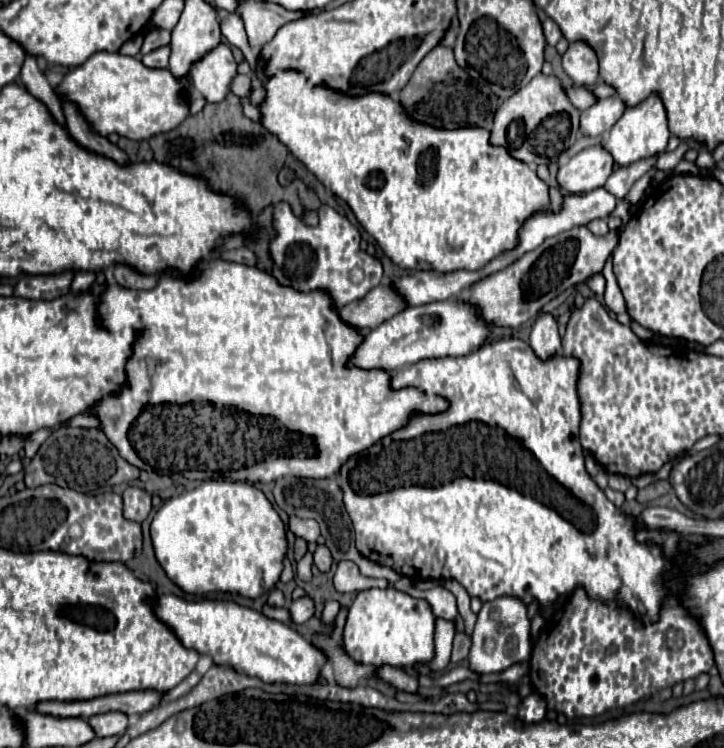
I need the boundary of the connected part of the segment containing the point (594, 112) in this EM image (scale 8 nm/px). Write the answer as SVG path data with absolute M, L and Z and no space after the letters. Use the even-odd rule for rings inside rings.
M616 95L608 99L600 99L596 105L582 111L580 131L592 137L604 135L606 131L610 131L610 127L614 127L614 123L622 117L624 111L626 111L626 103L622 103L622 99L618 99Z

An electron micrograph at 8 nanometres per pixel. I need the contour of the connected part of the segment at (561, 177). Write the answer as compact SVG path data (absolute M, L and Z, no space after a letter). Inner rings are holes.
M602 145L588 147L574 155L558 171L558 183L568 193L586 193L602 187L614 171L614 159L606 155Z

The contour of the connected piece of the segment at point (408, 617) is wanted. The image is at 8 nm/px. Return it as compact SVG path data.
M394 587L360 591L348 611L344 649L358 663L412 667L414 663L430 661L434 655L434 619L426 599L414 599Z

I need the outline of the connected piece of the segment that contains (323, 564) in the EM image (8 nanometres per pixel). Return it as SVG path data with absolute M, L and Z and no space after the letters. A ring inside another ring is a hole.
M318 545L316 547L316 551L314 551L314 563L316 563L316 567L322 573L326 573L332 567L332 555L330 555L330 551L326 551L326 545Z

